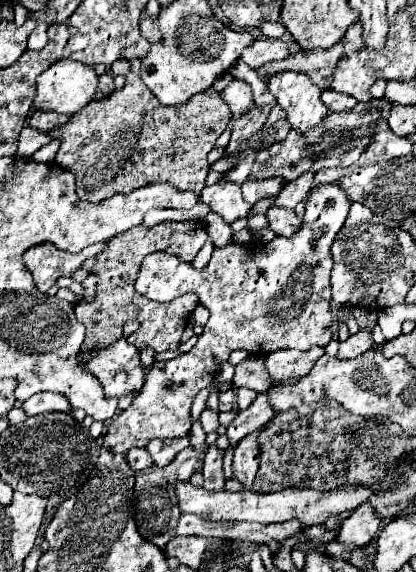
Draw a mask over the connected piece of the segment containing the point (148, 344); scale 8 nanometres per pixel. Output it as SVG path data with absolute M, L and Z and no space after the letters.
M164 221L154 227L138 225L126 233L112 237L106 243L104 251L96 257L96 267L92 269L92 273L96 273L100 277L100 281L96 285L94 301L78 303L74 307L76 319L86 327L86 339L82 343L82 349L96 349L96 347L112 345L114 341L124 337L122 335L124 323L134 319L140 323L140 327L136 333L126 337L128 343L136 345L138 349L154 349L156 353L176 351L180 345L180 337L186 327L186 321L198 305L198 297L182 295L168 303L154 303L136 293L134 281L136 281L140 263L148 253L166 251L166 253L176 255L180 261L192 261L196 257L196 253L200 251L200 247L206 243L206 239L208 239L208 233L206 233L202 221L182 221L182 223Z

